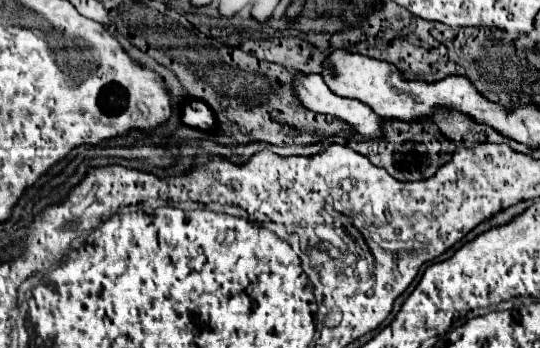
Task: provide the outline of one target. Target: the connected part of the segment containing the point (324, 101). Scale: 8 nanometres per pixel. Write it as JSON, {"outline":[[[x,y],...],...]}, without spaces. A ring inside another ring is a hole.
{"outline":[[[292,72],[292,88],[296,98],[312,112],[330,114],[350,124],[364,138],[380,136],[380,116],[374,114],[366,104],[336,96],[320,74],[298,74]]]}

